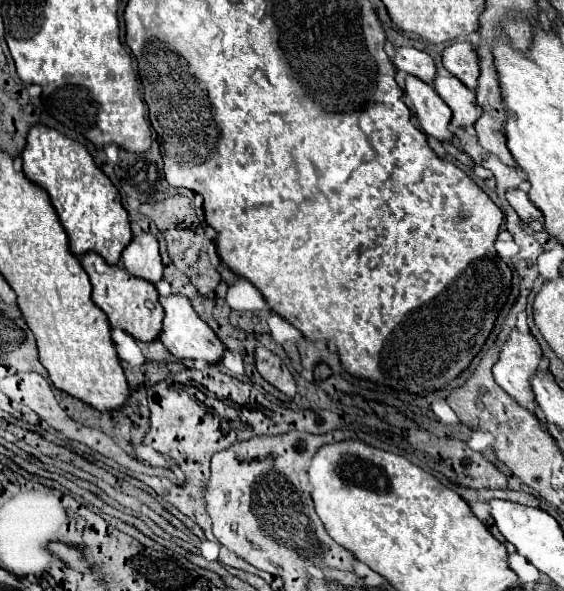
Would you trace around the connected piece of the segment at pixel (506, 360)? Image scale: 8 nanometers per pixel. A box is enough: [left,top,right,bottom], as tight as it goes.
[494,329,542,417]

